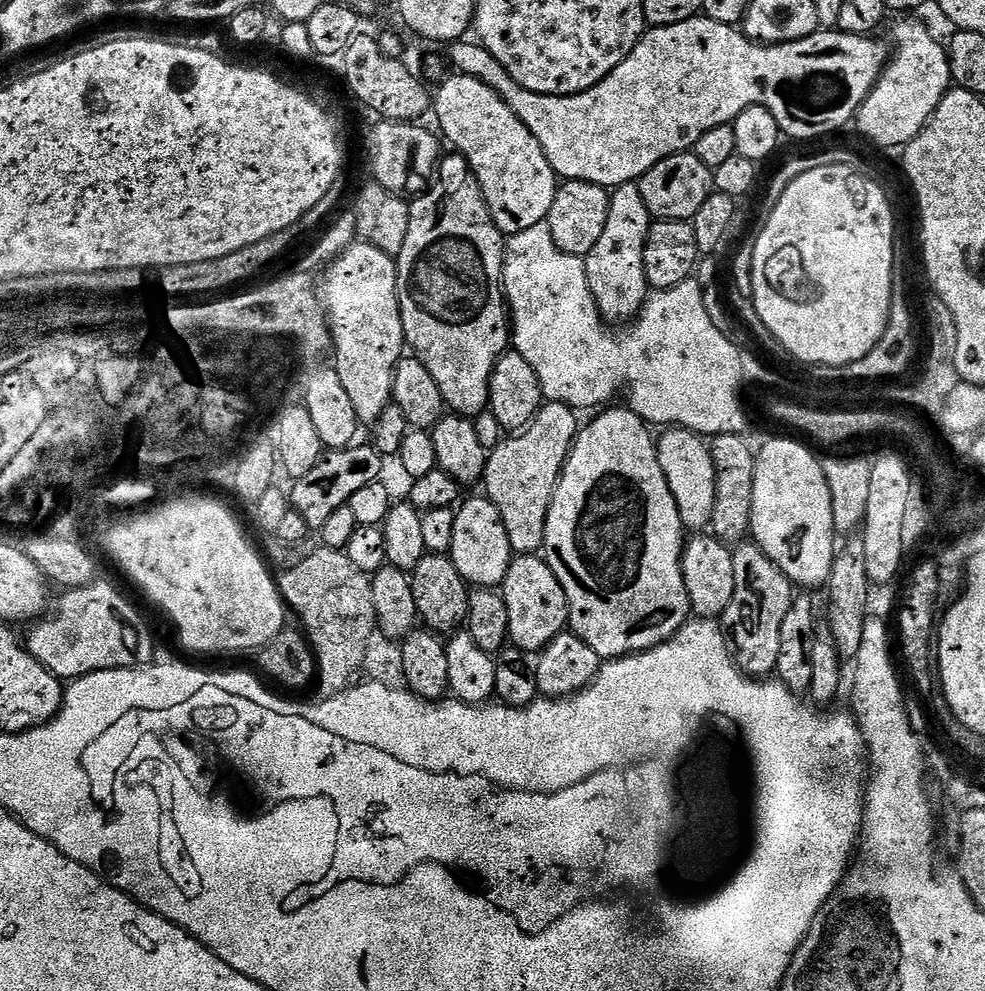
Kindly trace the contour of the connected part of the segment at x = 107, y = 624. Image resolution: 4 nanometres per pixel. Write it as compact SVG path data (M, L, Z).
M93 582L87 588L74 588L63 593L60 605L51 614L37 619L26 636L28 653L61 681L79 680L91 672L115 668L138 668L153 663L156 644L140 612L120 592L108 584Z

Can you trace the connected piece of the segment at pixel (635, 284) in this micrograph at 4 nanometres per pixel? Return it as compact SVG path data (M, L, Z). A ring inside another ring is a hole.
M635 183L623 184L611 193L611 197L608 226L598 246L584 260L584 265L590 290L594 294L594 302L600 313L605 318L613 318L612 316L636 318L650 299L644 253L648 251L654 217L649 214L646 202Z

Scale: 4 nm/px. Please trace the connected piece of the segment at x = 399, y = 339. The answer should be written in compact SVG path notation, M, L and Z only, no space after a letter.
M356 242L324 273L322 303L331 329L336 373L361 425L368 420L377 425L393 403L396 368L406 352L397 261L369 242Z

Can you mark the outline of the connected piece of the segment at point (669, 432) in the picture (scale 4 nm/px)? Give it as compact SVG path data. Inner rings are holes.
M669 427L659 433L656 453L660 459L662 470L666 474L666 482L670 486L670 494L674 494L674 502L678 506L678 514L685 525L692 530L704 530L715 521L716 495L718 482L716 481L716 467L712 457L709 441L696 432L685 428Z

